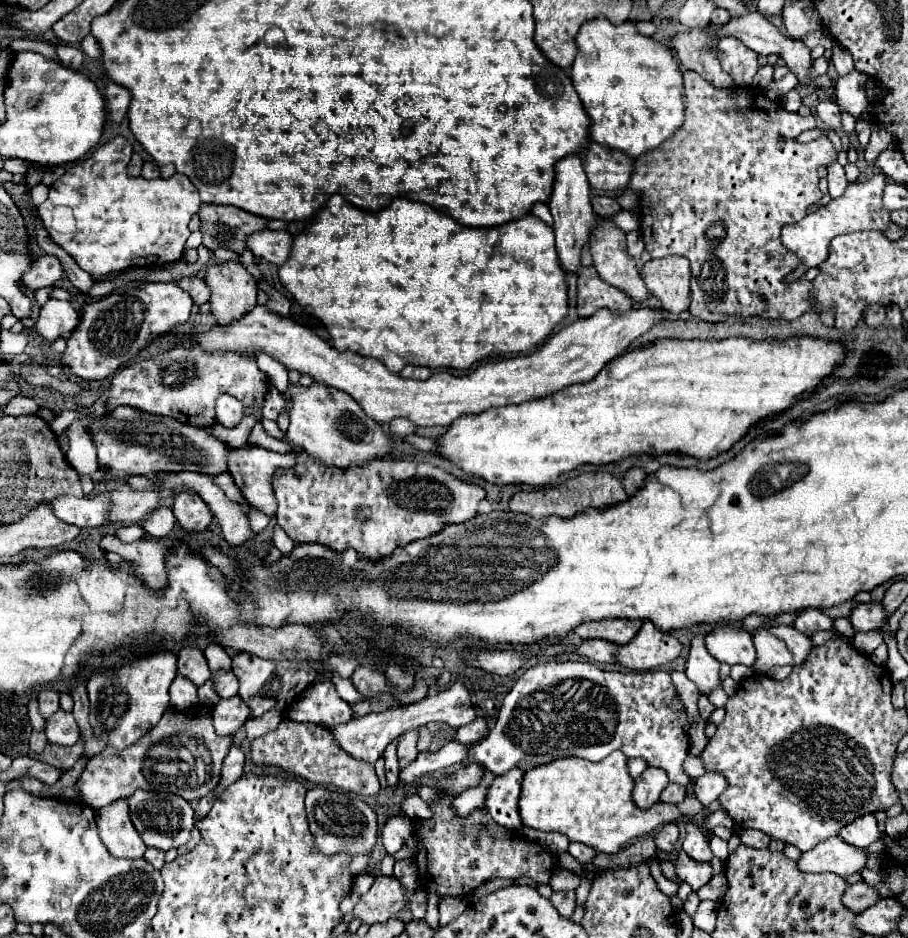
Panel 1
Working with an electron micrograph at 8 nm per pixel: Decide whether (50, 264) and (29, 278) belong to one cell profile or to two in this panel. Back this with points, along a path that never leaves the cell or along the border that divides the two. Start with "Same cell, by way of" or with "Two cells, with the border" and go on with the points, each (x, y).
Same cell, by way of (31, 275)

